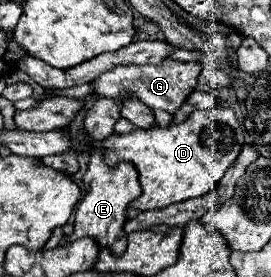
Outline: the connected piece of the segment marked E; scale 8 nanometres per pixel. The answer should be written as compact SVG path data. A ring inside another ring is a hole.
M95 150L89 160L89 168L83 176L83 198L77 204L75 210L75 222L73 222L73 234L65 236L61 246L67 246L79 238L93 238L99 248L109 248L113 256L121 256L127 246L127 234L123 232L125 224L125 212L129 208L131 198L137 198L141 194L141 186L137 182L137 170L129 164L119 164L115 168L105 168L101 150Z

